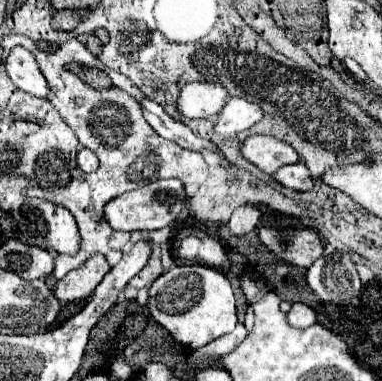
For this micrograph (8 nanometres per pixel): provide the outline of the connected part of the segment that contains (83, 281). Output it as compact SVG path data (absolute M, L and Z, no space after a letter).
M95 253L93 257L89 257L89 261L85 261L85 265L69 271L55 287L55 295L61 301L77 301L77 299L85 299L93 293L93 289L101 283L101 279L105 277L105 273L109 271L109 263L105 257L101 257L101 253Z

